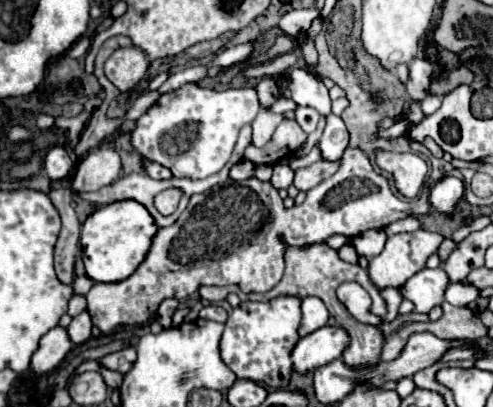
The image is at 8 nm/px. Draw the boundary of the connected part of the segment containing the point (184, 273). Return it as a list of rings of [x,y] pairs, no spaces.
[[[348,148],[340,160],[340,168],[326,178],[326,182],[320,182],[316,188],[312,188],[306,194],[306,200],[300,206],[284,208],[282,198],[278,196],[278,190],[270,182],[260,182],[258,178],[248,178],[242,182],[226,182],[224,186],[216,186],[208,192],[194,194],[186,206],[186,210],[180,214],[178,222],[172,226],[160,228],[150,254],[146,254],[146,260],[138,270],[122,280],[122,282],[96,282],[90,292],[86,294],[88,310],[92,316],[92,322],[104,332],[110,334],[116,326],[128,324],[144,324],[150,318],[156,316],[158,306],[166,298],[184,300],[190,294],[194,294],[200,286],[228,286],[236,284],[244,294],[250,292],[268,292],[272,290],[284,272],[284,242],[292,246],[304,246],[304,244],[320,244],[326,242],[332,234],[344,234],[344,236],[358,236],[366,230],[382,230],[388,224],[408,218],[408,216],[422,216],[428,214],[430,202],[426,192],[420,194],[416,200],[398,198],[390,182],[386,178],[380,178],[374,170],[370,160],[356,148]]]

